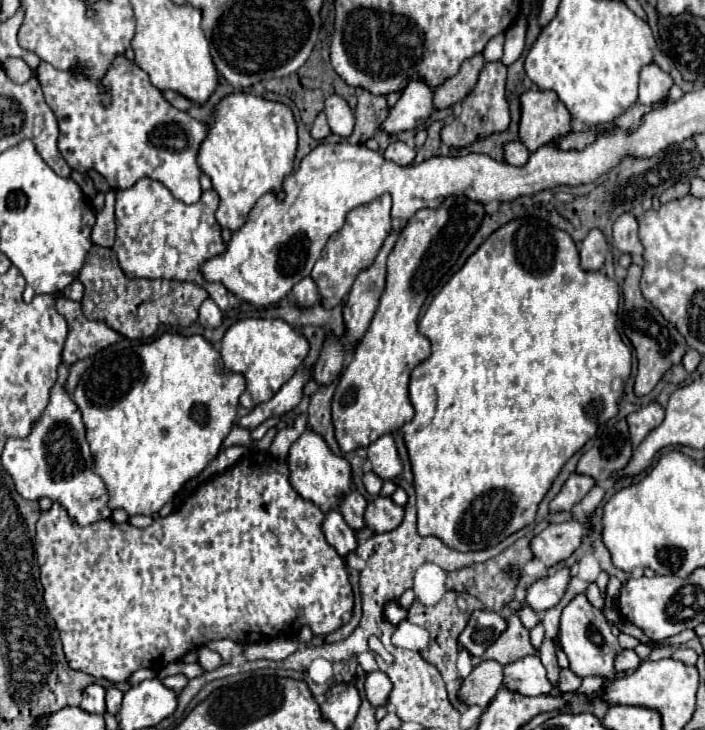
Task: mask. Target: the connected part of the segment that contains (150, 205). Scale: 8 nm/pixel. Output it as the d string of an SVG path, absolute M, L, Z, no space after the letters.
M143 177L133 187L115 191L115 195L117 195L115 203L117 239L113 251L125 275L143 279L193 281L209 291L209 297L219 305L221 311L237 309L241 305L241 301L225 287L221 287L221 283L205 283L199 271L201 263L225 251L221 227L215 219L219 195L213 189L205 191L197 203L187 205L175 199L163 183Z

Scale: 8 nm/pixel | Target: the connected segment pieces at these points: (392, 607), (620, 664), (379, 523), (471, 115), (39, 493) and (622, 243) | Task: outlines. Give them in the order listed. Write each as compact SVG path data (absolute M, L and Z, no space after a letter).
M389 601L383 607L383 619L389 621L389 623L393 623L393 625L397 625L399 621L405 619L405 609L397 601Z
M623 651L617 659L615 659L615 669L617 671L633 671L639 665L639 659L633 651Z
M375 497L365 511L365 525L375 533L387 533L403 521L403 507L395 505L391 497Z
M501 61L485 63L475 89L461 103L459 113L441 129L441 143L443 145L463 149L481 137L507 131L507 127L511 123L511 113L509 113L509 103L505 99L505 79L507 79L507 67Z
M61 363L57 373L59 377L51 389L51 399L43 415L35 421L31 433L25 439L11 439L5 443L1 463L11 475L15 489L23 499L39 501L43 497L49 497L51 501L57 501L69 513L69 517L73 517L81 527L85 527L95 521L109 519L111 509L107 507L105 485L91 469L93 457L85 439L81 411L65 389L69 367Z
M623 213L613 225L613 247L631 257L641 257L643 247L637 237L637 219L631 213Z

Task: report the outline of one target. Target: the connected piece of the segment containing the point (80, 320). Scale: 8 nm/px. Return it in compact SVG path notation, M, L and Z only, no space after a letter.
M57 297L55 307L69 325L69 335L67 335L67 341L63 347L63 361L67 365L71 365L79 359L87 359L91 355L95 355L97 351L123 339L121 333L113 331L105 323L85 319L81 305L77 301Z

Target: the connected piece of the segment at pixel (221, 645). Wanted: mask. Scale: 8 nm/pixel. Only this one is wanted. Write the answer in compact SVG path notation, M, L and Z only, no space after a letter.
M230 639L211 641L207 647L217 651L225 663L229 663L231 661L231 653L232 655L234 654L234 656L237 656L244 650L242 644L238 644Z

